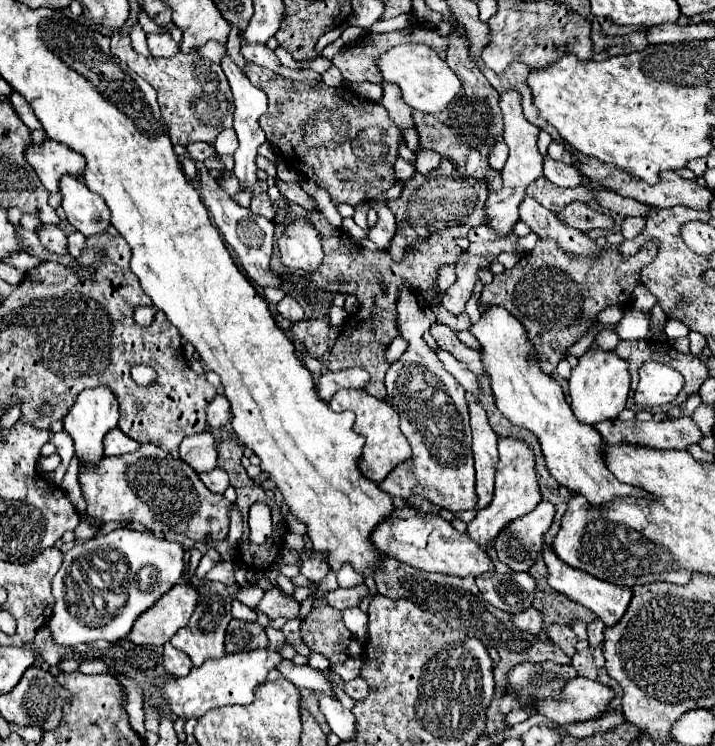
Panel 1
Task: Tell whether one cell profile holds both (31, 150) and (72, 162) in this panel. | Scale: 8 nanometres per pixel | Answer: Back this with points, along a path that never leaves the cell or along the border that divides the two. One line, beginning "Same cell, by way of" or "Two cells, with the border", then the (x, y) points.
Same cell, by way of (41, 164), (63, 161)

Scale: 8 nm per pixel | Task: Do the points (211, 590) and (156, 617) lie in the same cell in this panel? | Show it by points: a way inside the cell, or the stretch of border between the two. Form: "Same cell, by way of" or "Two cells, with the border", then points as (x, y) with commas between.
Two cells, with the border (169, 642), (180, 629), (183, 629), (188, 624), (196, 608), (198, 592), (193, 584), (190, 583)

